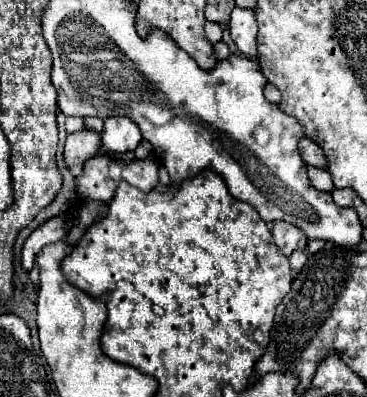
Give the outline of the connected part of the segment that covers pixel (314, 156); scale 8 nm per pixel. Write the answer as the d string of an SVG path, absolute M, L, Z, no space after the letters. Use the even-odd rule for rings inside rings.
M302 136L300 142L298 142L298 152L300 156L304 158L306 164L312 164L312 166L324 166L324 156L322 156L322 150L320 146L310 140L308 136Z

